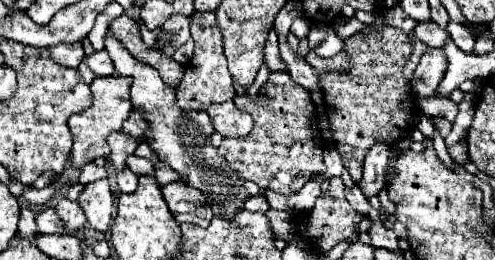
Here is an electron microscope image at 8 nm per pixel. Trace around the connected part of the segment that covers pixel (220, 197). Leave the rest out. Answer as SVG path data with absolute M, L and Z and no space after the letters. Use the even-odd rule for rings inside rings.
M113 32L105 34L105 50L111 56L117 74L121 76L133 76L131 86L131 100L133 108L139 110L143 116L147 116L149 128L145 130L145 142L153 148L153 152L159 156L161 162L171 166L181 176L183 184L189 184L197 188L207 204L213 208L215 216L221 216L223 220L233 220L237 212L243 210L243 204L249 198L249 192L245 190L245 180L217 154L217 148L211 144L211 134L215 132L211 128L211 122L207 120L207 114L201 110L183 110L175 102L175 90L163 84L159 72L137 58L133 58L123 44L113 36Z

